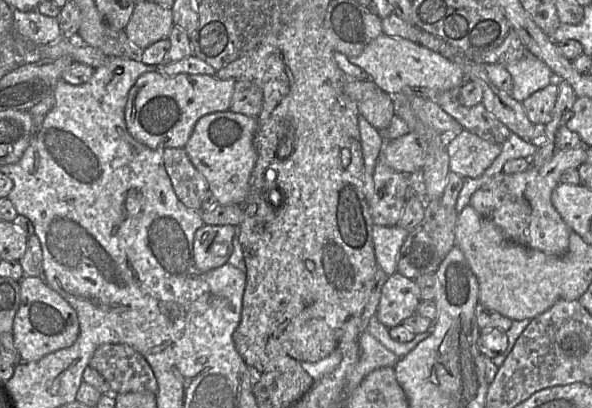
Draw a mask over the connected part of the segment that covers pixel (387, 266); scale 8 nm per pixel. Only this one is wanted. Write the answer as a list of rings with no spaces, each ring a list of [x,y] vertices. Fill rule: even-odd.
[[[374,224],[372,235],[378,268],[388,276],[397,272],[397,258],[408,231],[394,226]]]

